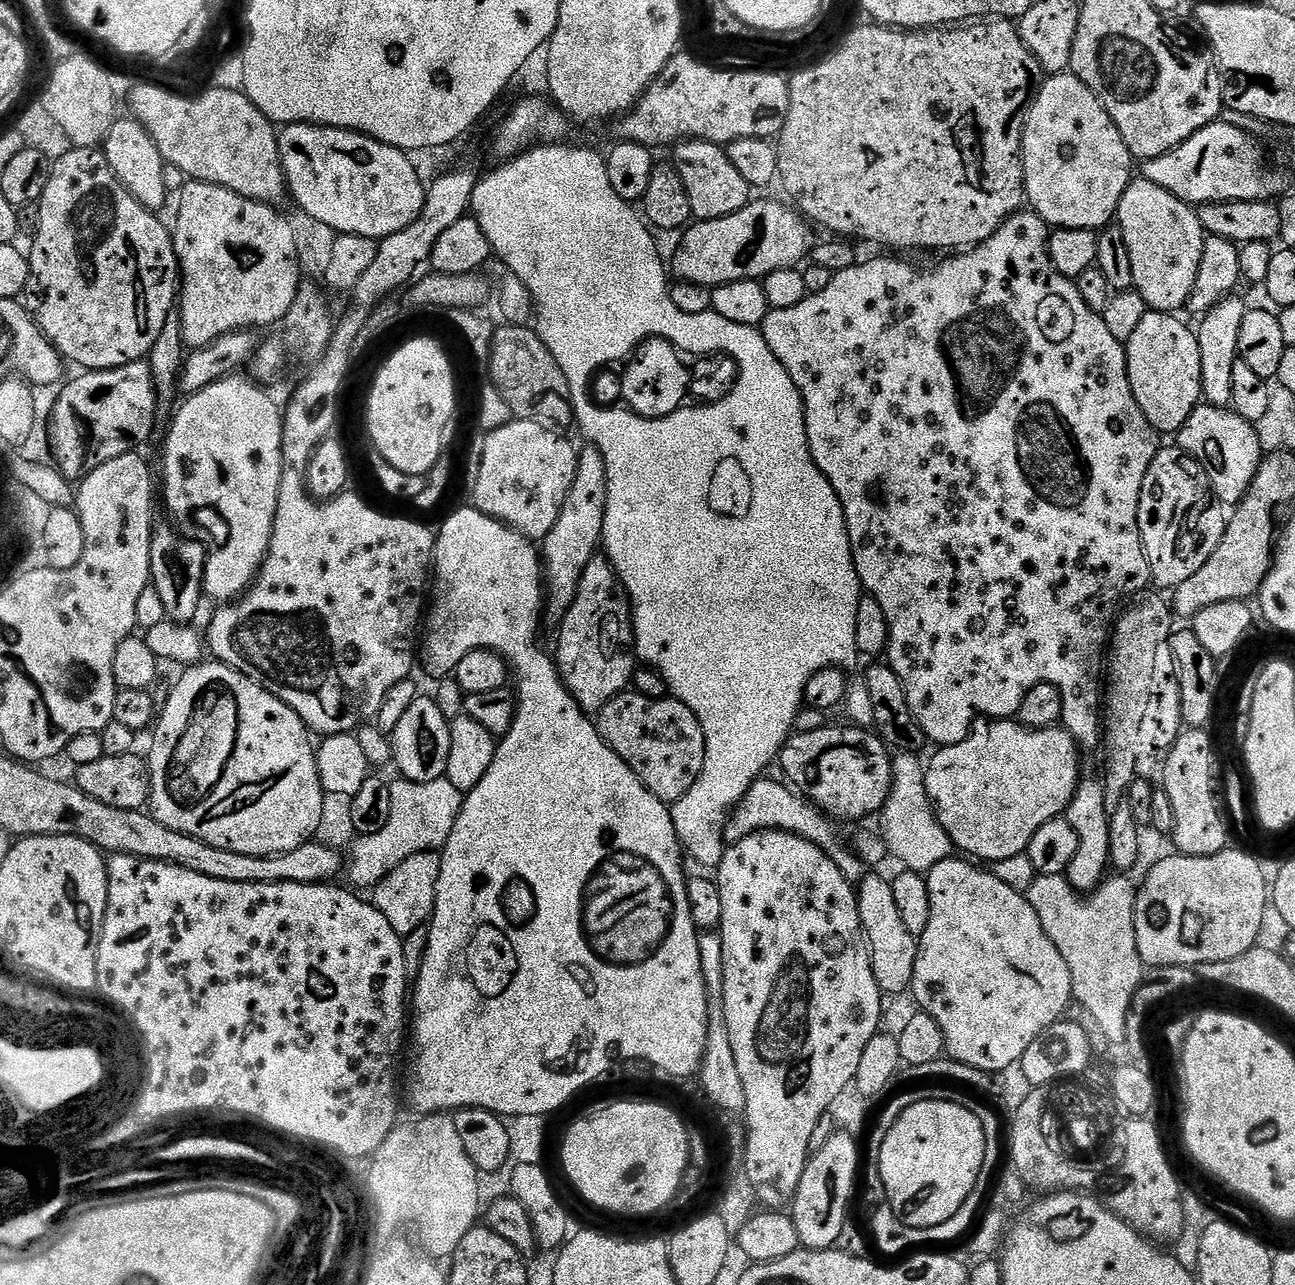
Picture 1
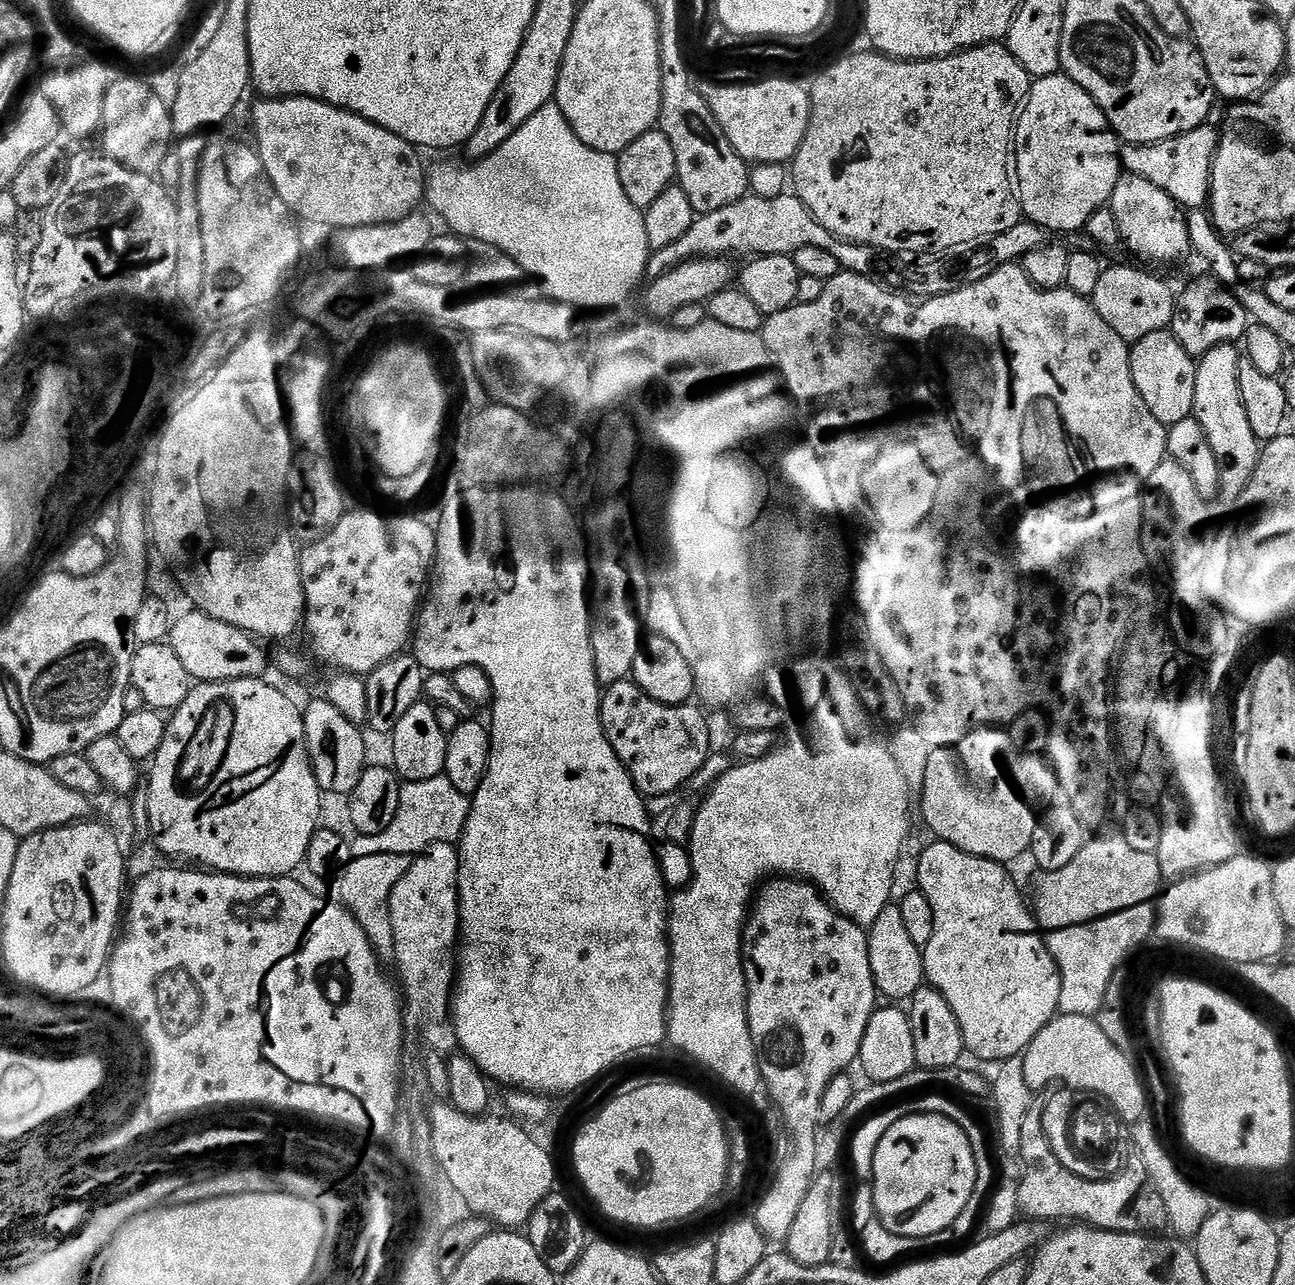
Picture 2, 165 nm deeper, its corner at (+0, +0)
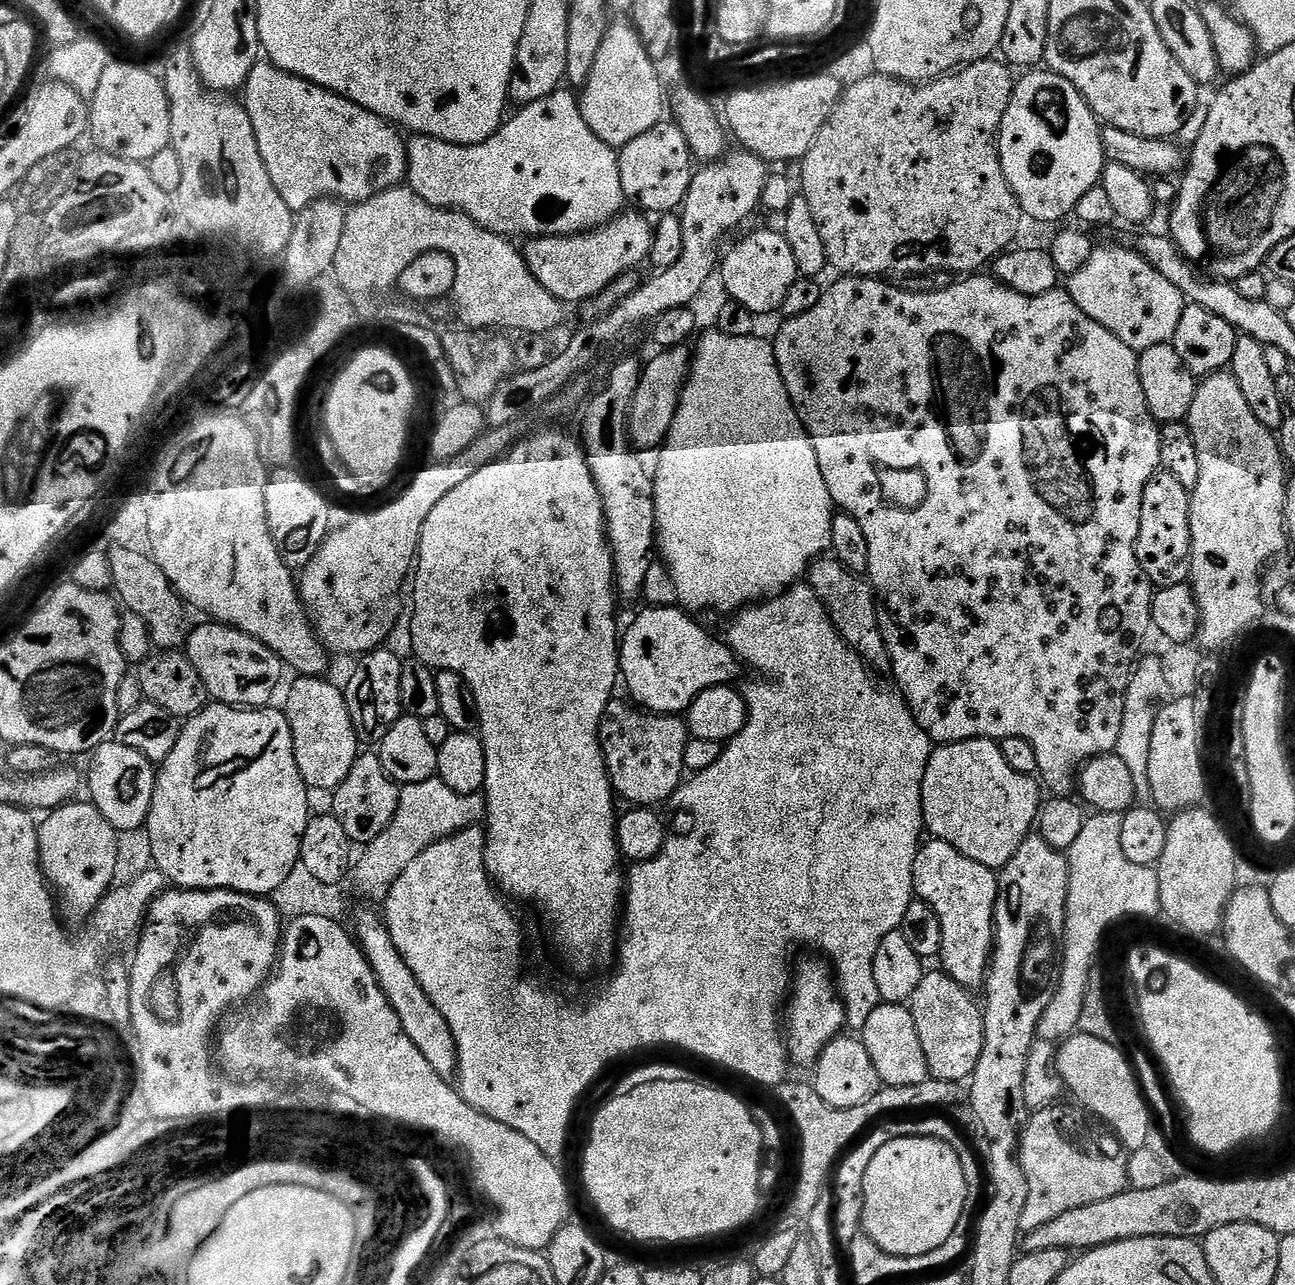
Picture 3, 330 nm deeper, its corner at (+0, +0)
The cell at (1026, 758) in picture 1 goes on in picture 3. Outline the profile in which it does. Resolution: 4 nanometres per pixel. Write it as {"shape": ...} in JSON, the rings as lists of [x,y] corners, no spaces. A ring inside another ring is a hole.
{"shape":[[[963,740],[957,744],[941,744],[933,747],[932,757],[926,766],[926,778],[922,778],[922,814],[924,827],[935,839],[954,846],[966,858],[982,866],[999,870],[1014,858],[1018,846],[1033,831],[1040,815],[1042,803],[1041,785],[1036,776],[1018,774],[1002,758],[999,743],[994,740]]]}

